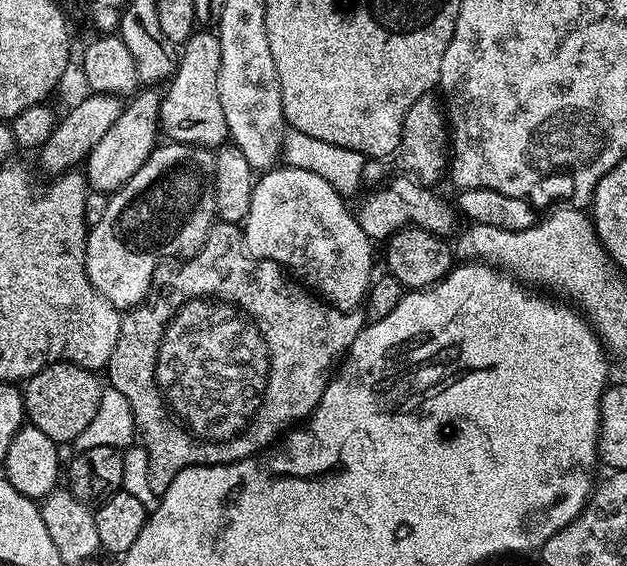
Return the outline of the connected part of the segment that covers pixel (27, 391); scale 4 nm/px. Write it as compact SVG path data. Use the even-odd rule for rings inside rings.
M52 363L42 368L22 387L27 422L42 429L57 445L71 444L98 412L102 383L96 379L99 378L93 372L73 363Z

